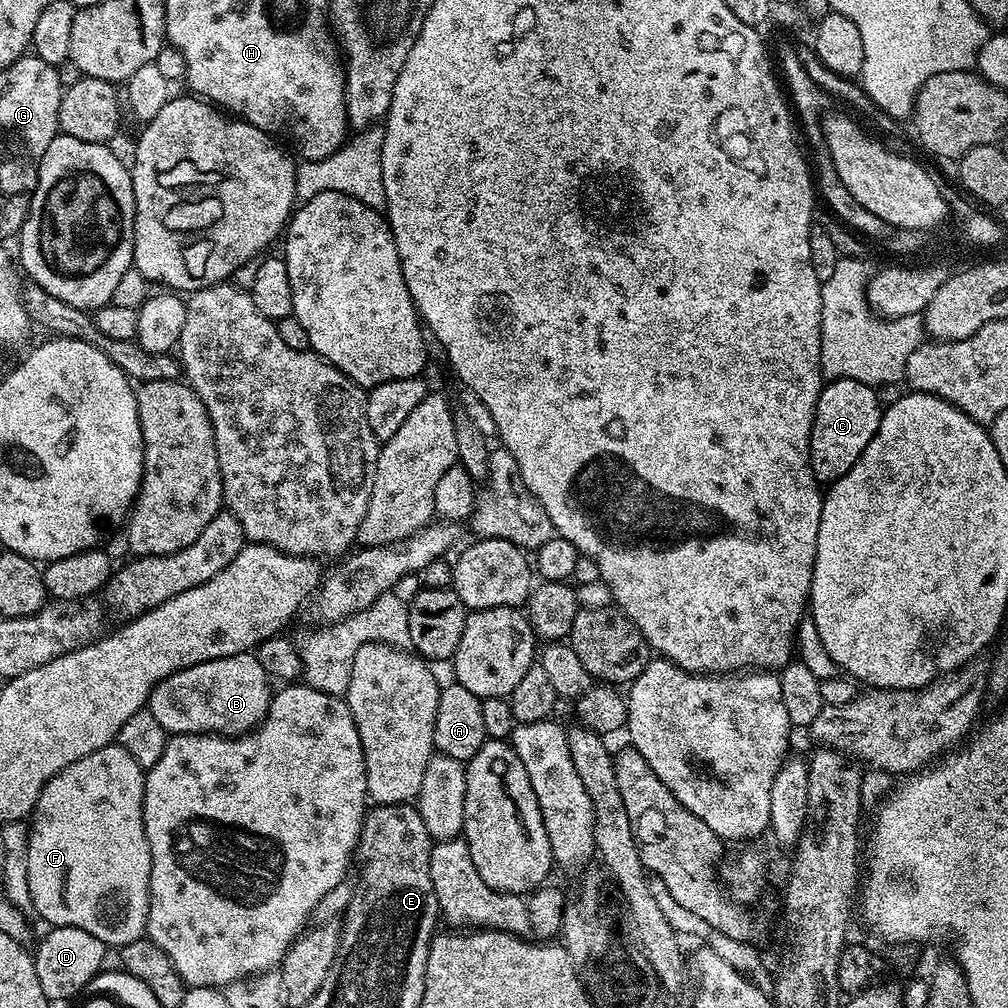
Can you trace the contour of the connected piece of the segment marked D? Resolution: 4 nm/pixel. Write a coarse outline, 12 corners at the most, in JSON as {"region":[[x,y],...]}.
{"region":[[52,926],[34,948],[42,994],[87,989],[106,945],[74,926]]}

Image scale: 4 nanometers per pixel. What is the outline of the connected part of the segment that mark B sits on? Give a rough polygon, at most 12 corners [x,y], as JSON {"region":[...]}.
{"region":[[251,651],[171,672],[146,707],[170,734],[251,732],[270,678]]}

